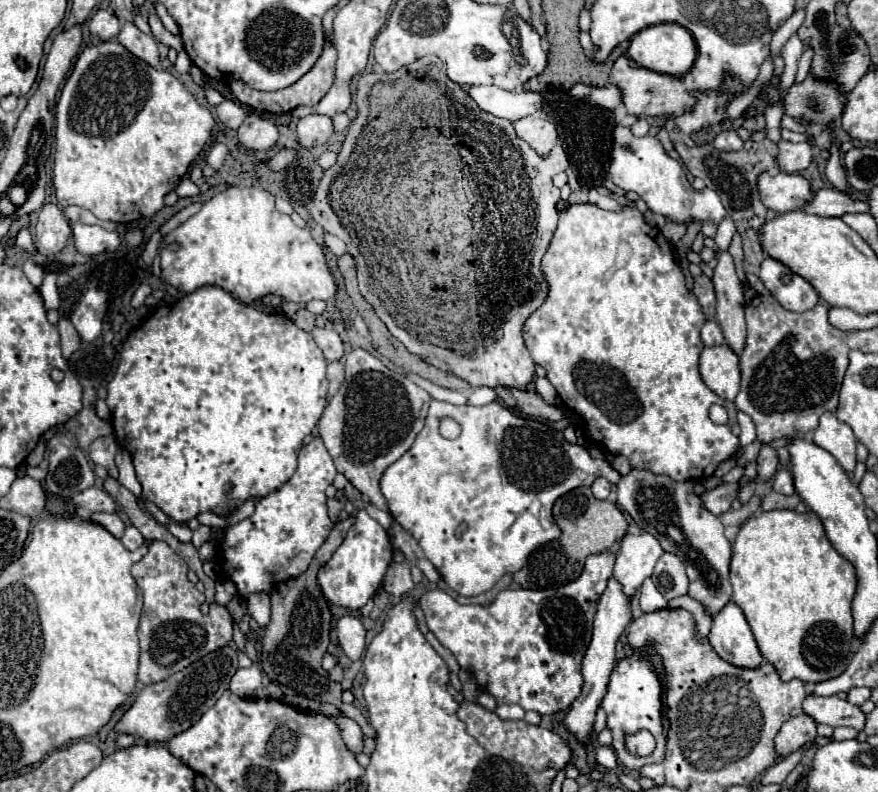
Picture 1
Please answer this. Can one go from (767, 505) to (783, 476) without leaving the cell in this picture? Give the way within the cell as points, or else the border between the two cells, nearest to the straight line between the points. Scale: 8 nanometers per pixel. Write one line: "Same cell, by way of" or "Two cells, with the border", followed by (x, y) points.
Two cells, with the border (773, 490), (777, 491), (777, 493), (782, 493), (783, 495), (788, 496), (795, 494)

